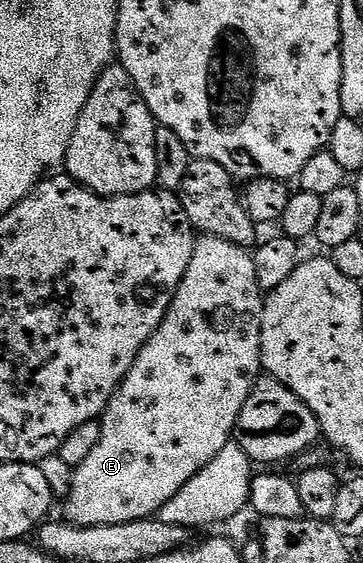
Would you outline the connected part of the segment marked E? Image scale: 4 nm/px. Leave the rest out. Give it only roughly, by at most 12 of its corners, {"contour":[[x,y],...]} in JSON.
{"contour":[[208,236],[111,396],[64,521],[127,524],[234,437],[263,291]]}

